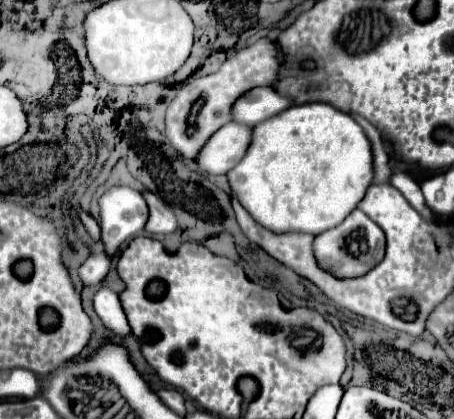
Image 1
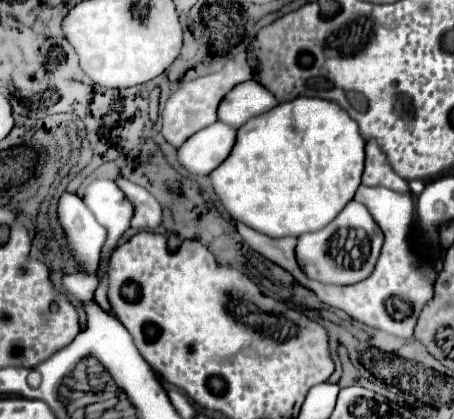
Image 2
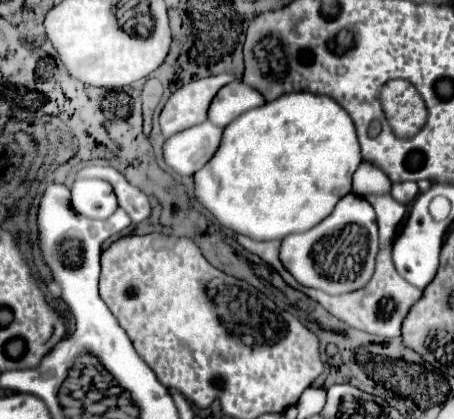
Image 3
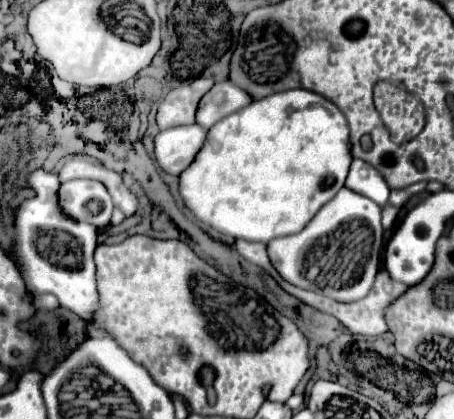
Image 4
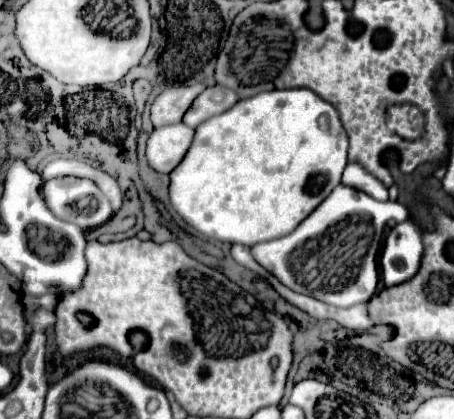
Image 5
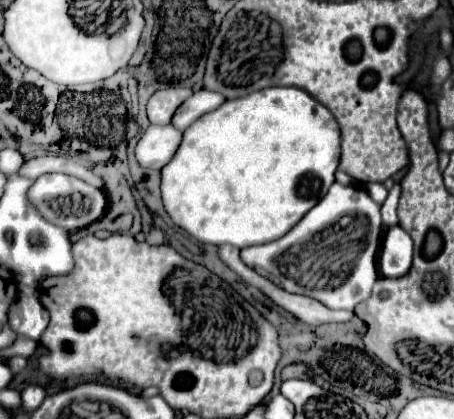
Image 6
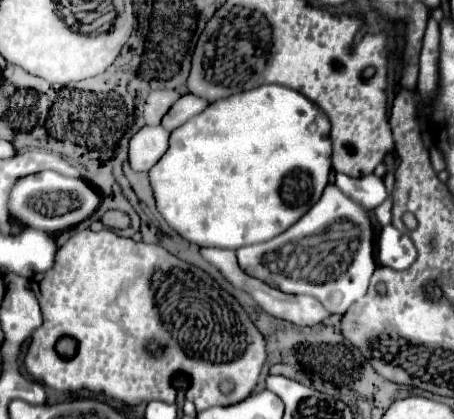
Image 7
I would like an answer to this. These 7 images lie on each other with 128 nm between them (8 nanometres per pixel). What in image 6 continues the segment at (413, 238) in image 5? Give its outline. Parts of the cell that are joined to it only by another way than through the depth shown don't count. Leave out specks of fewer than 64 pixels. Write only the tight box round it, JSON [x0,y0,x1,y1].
[240,182,412,310]

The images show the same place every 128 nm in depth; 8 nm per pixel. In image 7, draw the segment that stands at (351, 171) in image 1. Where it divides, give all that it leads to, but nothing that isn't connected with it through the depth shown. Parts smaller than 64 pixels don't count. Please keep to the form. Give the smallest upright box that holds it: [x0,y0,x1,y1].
[150,84,332,248]

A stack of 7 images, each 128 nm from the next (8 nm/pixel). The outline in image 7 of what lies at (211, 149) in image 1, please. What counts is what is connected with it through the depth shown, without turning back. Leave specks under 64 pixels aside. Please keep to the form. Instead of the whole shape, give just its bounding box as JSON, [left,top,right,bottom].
[130,126,170,172]

